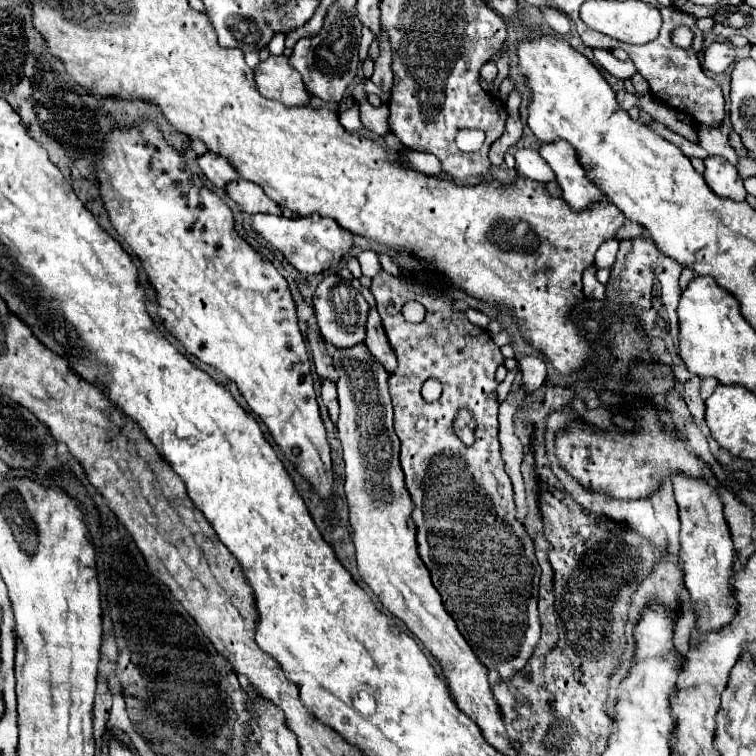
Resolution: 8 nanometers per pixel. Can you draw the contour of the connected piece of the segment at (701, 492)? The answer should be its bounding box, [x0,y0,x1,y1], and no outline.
[672,476,738,646]

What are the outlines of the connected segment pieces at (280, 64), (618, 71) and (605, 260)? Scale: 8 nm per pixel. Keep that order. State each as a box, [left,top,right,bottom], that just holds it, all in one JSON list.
[[254,54,308,106],[594,50,636,80],[596,240,618,268]]

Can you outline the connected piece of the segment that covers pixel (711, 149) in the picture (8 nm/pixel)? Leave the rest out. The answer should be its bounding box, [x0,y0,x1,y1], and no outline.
[696,126,738,166]

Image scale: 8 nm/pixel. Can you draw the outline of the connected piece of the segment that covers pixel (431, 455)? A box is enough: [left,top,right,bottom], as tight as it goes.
[370,258,540,678]

